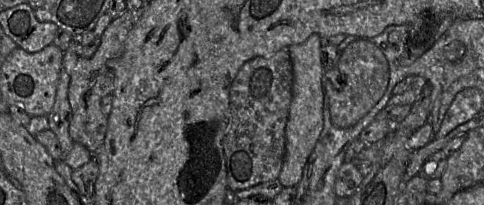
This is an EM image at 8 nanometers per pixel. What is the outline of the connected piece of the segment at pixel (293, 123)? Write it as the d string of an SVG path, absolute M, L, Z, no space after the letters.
M312 34L302 44L288 47L293 68L293 85L292 100L285 127L285 156L278 177L283 187L297 187L300 183L307 161L323 130L324 93L321 47L320 36L318 34Z

